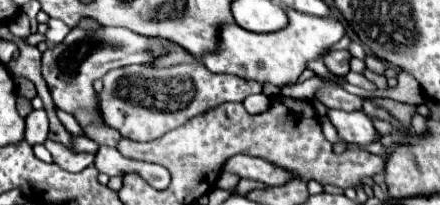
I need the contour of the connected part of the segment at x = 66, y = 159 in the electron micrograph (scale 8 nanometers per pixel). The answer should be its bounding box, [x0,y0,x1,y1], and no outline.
[43,140,93,172]

